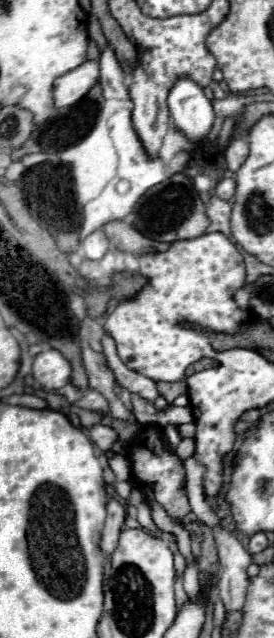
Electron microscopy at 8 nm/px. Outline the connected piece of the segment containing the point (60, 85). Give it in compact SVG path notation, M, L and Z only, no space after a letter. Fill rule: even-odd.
M85 62L79 68L63 74L53 84L53 106L65 108L77 104L99 80L99 62Z

